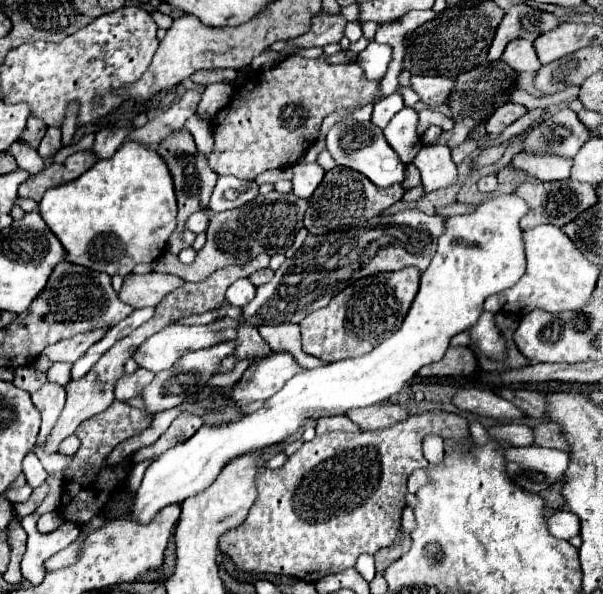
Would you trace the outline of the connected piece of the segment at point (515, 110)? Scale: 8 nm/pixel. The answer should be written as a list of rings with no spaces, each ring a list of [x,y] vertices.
[[[504,103],[502,107],[498,107],[494,113],[492,113],[492,117],[488,119],[488,125],[486,125],[486,129],[488,129],[488,133],[490,135],[500,135],[510,123],[514,123],[516,119],[520,119],[522,115],[526,115],[528,113],[528,109],[524,107],[524,105],[516,105],[516,103]]]

